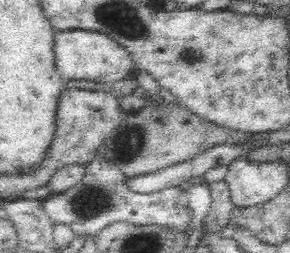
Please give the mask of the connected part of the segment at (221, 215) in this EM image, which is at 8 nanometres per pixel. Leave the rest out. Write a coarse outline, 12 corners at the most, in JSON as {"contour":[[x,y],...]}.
{"contour":[[224,180],[210,183],[206,232],[227,226],[233,203]]}

